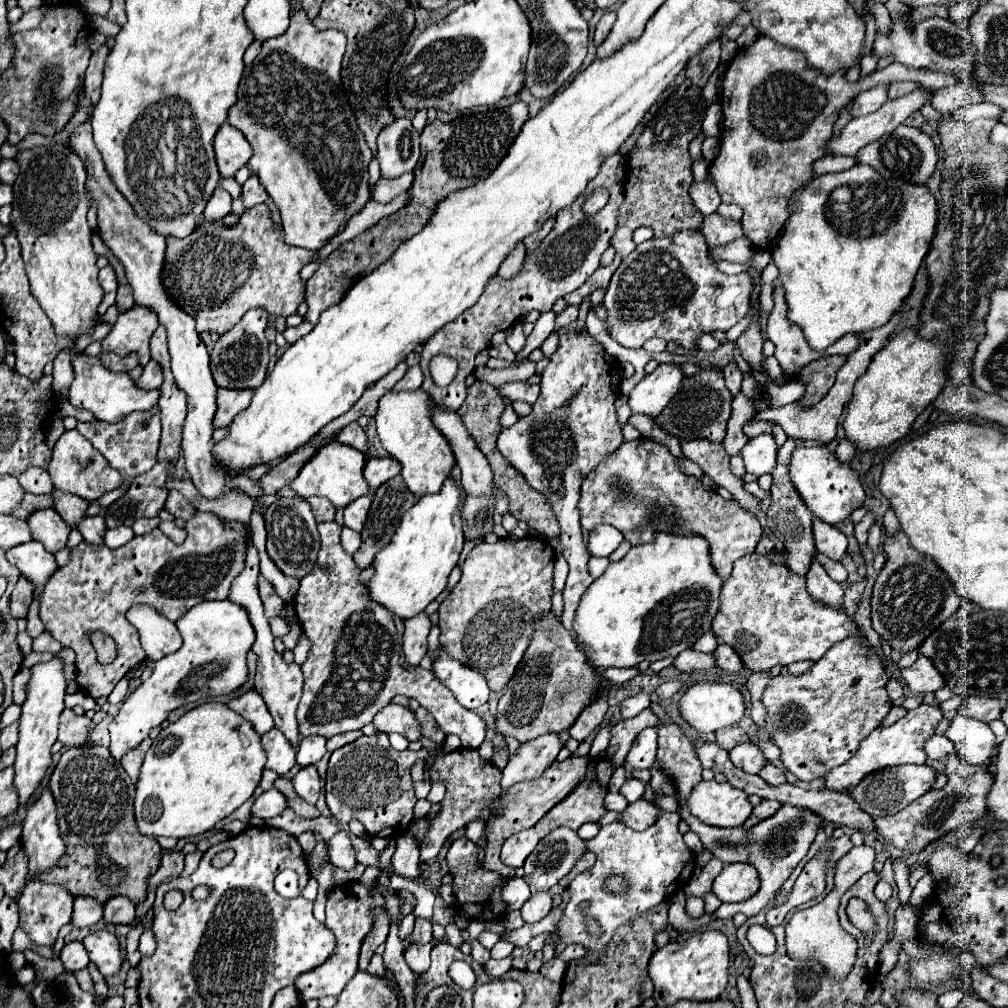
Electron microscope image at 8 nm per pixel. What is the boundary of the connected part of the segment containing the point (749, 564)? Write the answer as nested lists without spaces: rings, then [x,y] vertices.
[[[759,554],[743,556],[733,564],[733,572],[729,580],[725,580],[721,586],[721,608],[713,620],[713,632],[721,642],[729,644],[741,656],[743,664],[751,672],[769,670],[777,664],[789,666],[791,662],[799,662],[799,660],[817,662],[819,658],[823,658],[823,654],[829,650],[831,644],[837,644],[851,636],[859,636],[861,644],[867,646],[867,638],[859,634],[859,626],[847,618],[845,610],[835,610],[823,604],[815,604],[805,590],[805,578],[791,574],[787,566],[771,564],[765,556]]]

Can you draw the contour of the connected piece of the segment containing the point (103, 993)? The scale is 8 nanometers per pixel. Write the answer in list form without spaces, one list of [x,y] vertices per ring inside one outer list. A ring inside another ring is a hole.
[[[89,964],[89,972],[91,972],[91,978],[93,978],[93,982],[95,982],[95,992],[97,992],[97,996],[99,996],[101,1000],[105,1000],[105,998],[107,998],[107,984],[105,984],[105,978],[97,972],[95,964]]]

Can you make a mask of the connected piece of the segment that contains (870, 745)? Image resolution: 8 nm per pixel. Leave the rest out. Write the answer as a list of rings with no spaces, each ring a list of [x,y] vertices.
[[[921,704],[915,710],[909,710],[901,720],[897,720],[893,726],[887,728],[875,728],[865,740],[861,740],[857,752],[841,766],[833,768],[827,776],[827,788],[829,790],[849,790],[855,786],[863,776],[867,776],[873,770],[881,770],[887,766],[897,766],[897,764],[925,764],[927,754],[925,754],[925,742],[935,734],[935,726],[943,720],[943,710],[933,704]]]

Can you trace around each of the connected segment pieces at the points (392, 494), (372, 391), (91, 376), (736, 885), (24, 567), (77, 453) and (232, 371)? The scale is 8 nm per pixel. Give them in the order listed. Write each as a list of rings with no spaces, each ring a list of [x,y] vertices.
[[[395,476],[393,480],[387,480],[385,484],[381,484],[381,486],[377,488],[377,492],[375,492],[375,496],[373,496],[373,504],[371,504],[371,508],[369,508],[369,516],[367,516],[365,528],[361,530],[363,544],[361,544],[361,548],[353,554],[355,564],[357,564],[359,568],[367,568],[367,566],[373,562],[373,556],[389,544],[391,536],[395,534],[395,528],[397,528],[399,522],[401,522],[401,516],[403,516],[413,504],[415,504],[415,496],[413,496],[413,492],[405,486],[405,482],[403,482],[401,476]]]
[[[405,362],[397,364],[397,368],[393,368],[393,372],[389,372],[389,376],[383,376],[377,384],[373,384],[373,388],[367,388],[367,390],[363,392],[361,400],[357,400],[357,404],[355,404],[347,414],[339,416],[337,420],[331,420],[325,428],[321,428],[323,432],[317,434],[317,436],[313,436],[313,440],[309,440],[305,446],[313,444],[313,442],[317,442],[317,440],[327,440],[327,438],[331,438],[335,432],[339,432],[341,428],[345,428],[349,422],[355,422],[359,416],[375,416],[379,398],[381,398],[387,390],[391,390],[391,388],[403,378],[405,370],[407,370],[407,364],[405,364]]]
[[[75,354],[73,356],[73,370],[75,370],[75,380],[69,388],[69,402],[75,408],[83,408],[83,410],[93,412],[97,416],[97,420],[119,422],[131,412],[137,412],[137,410],[145,412],[145,410],[153,408],[159,400],[159,390],[143,392],[141,388],[137,388],[137,384],[131,380],[131,376],[127,372],[107,370],[99,358]]]
[[[727,864],[715,878],[713,894],[721,902],[741,902],[759,890],[759,874],[751,864]]]
[[[35,540],[7,550],[7,560],[21,570],[35,590],[41,590],[59,568],[55,554],[47,552],[47,548]]]
[[[67,430],[61,434],[61,438],[53,446],[53,458],[47,466],[47,472],[53,478],[53,484],[61,492],[69,492],[75,496],[81,496],[85,500],[97,500],[105,492],[117,488],[121,484],[121,474],[109,466],[109,462],[97,452],[89,440],[85,440],[79,432]]]
[[[263,308],[249,310],[237,326],[233,326],[229,332],[225,332],[215,348],[211,350],[211,372],[217,382],[217,386],[223,388],[257,388],[265,380],[267,364],[269,364],[269,342],[265,338],[265,326],[267,326],[269,314]]]

